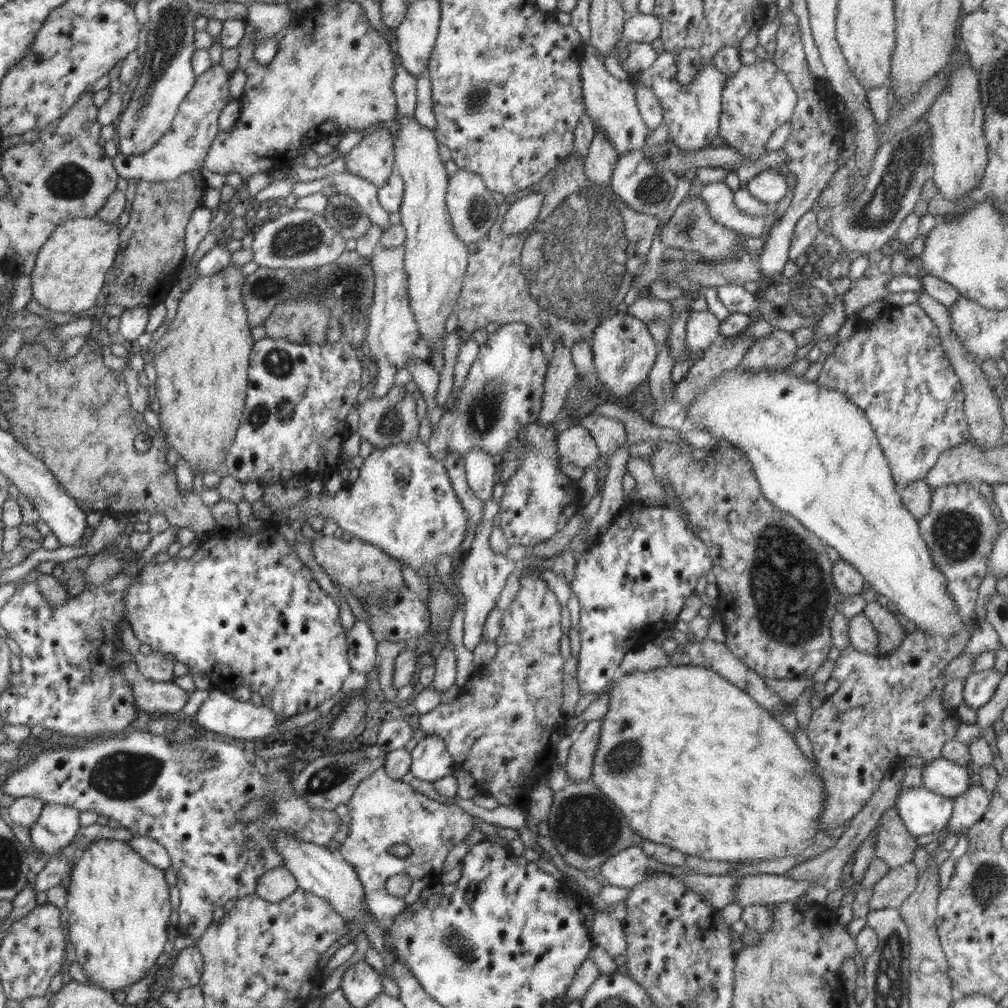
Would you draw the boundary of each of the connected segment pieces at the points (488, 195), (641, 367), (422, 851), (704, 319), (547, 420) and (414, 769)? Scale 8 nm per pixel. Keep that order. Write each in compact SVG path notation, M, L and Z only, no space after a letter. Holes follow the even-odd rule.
M458 169L449 177L446 191L446 206L450 213L453 230L456 237L465 245L478 242L490 231L497 218L497 203L491 190L486 188L482 177L466 169Z
M629 313L610 315L593 330L593 337L591 340L591 349L593 352L593 362L595 365L596 376L599 378L601 384L606 385L607 392L612 392L618 398L626 398L630 396L640 384L648 380L650 370L656 364L660 348L655 343L652 335L647 329L647 324L634 318Z
M383 768L376 770L366 780L362 780L353 792L352 798L347 802L351 822L348 838L340 838L342 846L338 848L337 855L354 867L358 878L364 887L365 903L380 925L388 928L405 908L419 900L420 892L424 887L432 887L439 883L444 872L445 858L454 846L462 843L472 832L472 815L462 807L444 805L426 797L413 789L405 780L393 780ZM397 845L407 845L412 852L404 858L394 857L389 854L389 849ZM395 874L408 874L412 878L409 892L403 898L394 898L386 891L386 880Z
M691 311L686 325L687 354L699 357L712 342L721 338L719 334L720 321L710 311Z
M554 344L554 356L549 359L549 366L543 382L543 407L539 412L541 425L552 425L560 410L563 409L569 388L576 382L579 374L571 358L571 349L563 344Z
M426 735L422 738L412 750L411 760L410 776L429 783L451 776L457 769L442 740L436 736Z

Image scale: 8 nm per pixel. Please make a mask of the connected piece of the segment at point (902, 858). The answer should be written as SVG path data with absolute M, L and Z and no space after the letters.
M888 808L882 813L880 820L875 827L876 837L876 858L881 858L886 862L889 868L896 868L903 864L913 862L914 853L920 849L921 846L917 844L917 839L912 833L904 826L900 815L896 809Z

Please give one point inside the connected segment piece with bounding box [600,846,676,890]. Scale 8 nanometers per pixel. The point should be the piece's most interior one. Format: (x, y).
(626, 869)

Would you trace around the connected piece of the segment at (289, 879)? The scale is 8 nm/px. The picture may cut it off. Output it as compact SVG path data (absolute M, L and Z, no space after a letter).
M284 866L264 872L257 880L255 893L264 900L280 902L297 889L297 880Z

